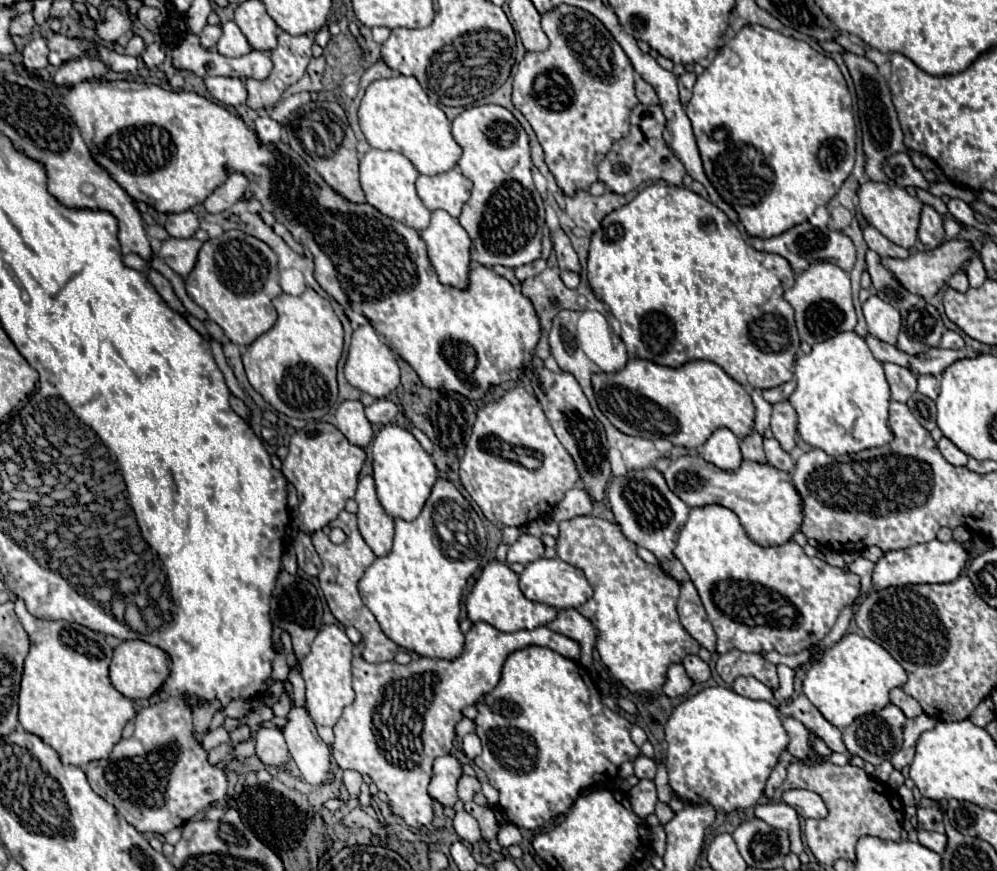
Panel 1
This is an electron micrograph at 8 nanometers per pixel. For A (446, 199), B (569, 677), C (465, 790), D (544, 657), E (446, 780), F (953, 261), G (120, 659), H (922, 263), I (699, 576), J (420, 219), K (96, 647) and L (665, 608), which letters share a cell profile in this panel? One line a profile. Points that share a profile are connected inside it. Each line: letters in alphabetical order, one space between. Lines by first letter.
A
B D
C
E
F H
G
I
J
K
L

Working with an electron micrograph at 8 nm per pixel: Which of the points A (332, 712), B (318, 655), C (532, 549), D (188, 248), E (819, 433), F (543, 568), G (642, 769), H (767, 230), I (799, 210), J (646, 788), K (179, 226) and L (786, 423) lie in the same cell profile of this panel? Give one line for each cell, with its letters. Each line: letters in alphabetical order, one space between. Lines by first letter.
A B
C
D
E
F
G
H I
J
K
L

